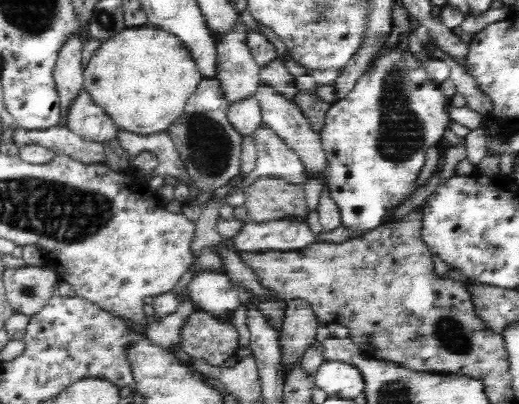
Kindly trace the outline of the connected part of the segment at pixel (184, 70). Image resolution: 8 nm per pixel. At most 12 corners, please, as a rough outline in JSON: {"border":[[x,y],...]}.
{"border":[[148,24],[103,42],[84,89],[117,128],[167,132],[202,79]]}

